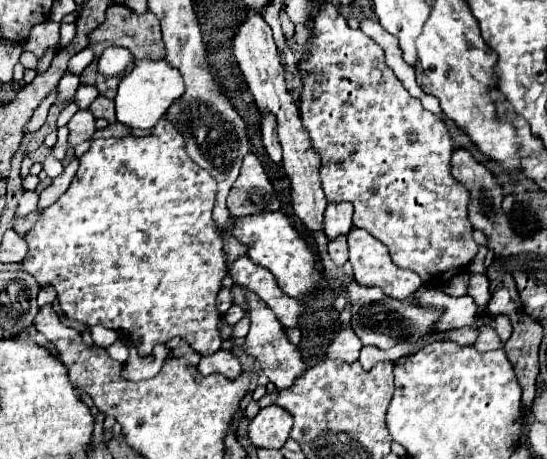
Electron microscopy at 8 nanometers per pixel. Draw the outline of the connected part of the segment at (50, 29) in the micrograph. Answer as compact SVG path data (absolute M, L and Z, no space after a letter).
M48 20L48 22L42 22L42 24L34 26L28 40L24 42L24 50L28 50L28 52L36 54L38 58L42 58L46 48L56 48L58 28L60 28L60 24L54 22L54 20Z

